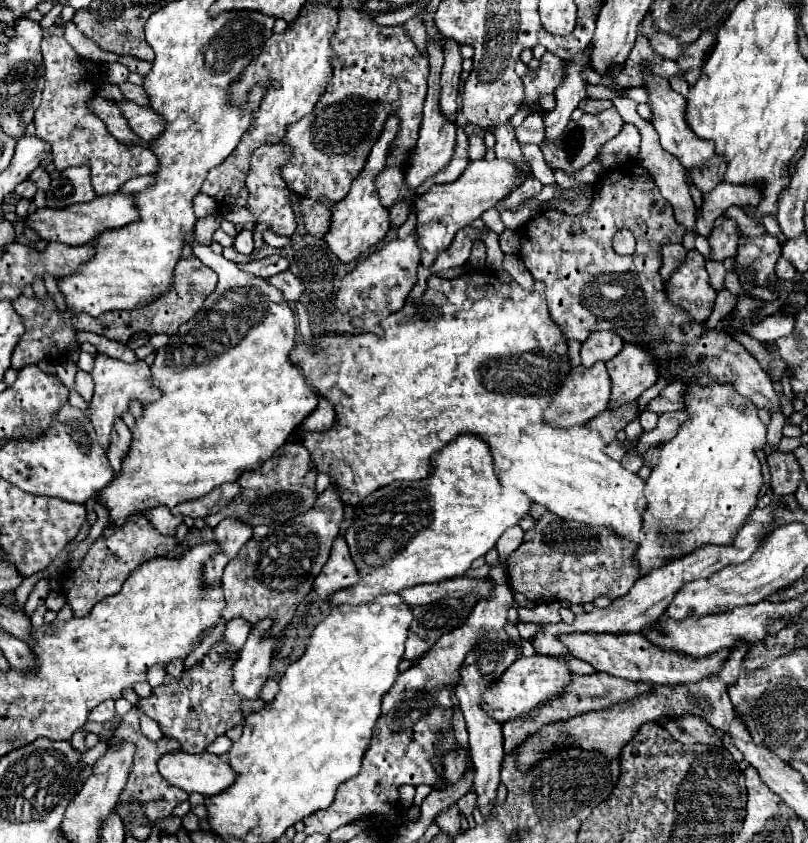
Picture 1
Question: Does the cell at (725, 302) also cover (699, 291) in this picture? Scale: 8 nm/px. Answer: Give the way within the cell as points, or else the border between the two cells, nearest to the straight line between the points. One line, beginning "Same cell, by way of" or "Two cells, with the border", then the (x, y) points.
Two cells, with the border (704, 324), (708, 320), (709, 316), (713, 311), (715, 301), (717, 298), (717, 292)

